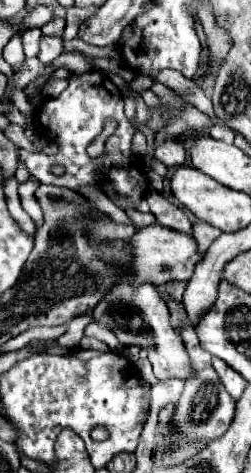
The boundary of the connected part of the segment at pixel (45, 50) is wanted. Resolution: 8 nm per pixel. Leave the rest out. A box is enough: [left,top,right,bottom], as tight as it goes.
[39,36,63,64]

